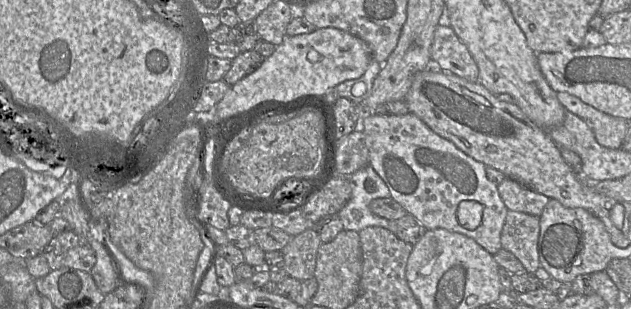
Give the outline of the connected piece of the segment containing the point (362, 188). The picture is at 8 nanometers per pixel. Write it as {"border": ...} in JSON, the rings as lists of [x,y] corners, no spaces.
{"border":[[[370,164],[349,178],[352,194],[348,203],[338,213],[343,229],[358,233],[370,226],[388,229],[390,220],[375,215],[370,209],[373,200],[390,196],[390,191],[382,178]]]}

